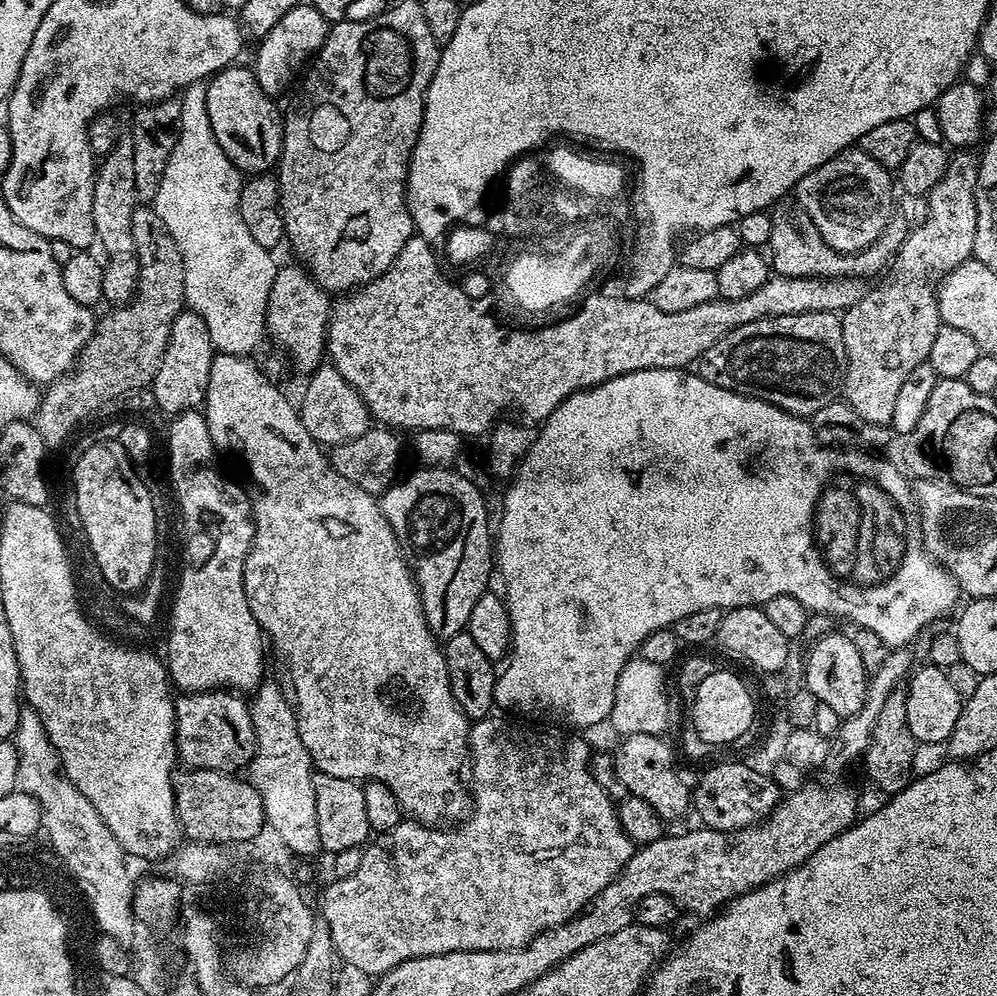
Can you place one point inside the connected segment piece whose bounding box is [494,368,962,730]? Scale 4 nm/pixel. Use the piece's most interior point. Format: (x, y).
(653, 495)

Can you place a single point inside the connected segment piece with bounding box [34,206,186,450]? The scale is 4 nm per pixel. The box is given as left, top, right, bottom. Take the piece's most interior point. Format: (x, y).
(124, 353)

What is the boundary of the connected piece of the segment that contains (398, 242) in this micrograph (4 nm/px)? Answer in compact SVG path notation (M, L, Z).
M345 18L333 23L328 30L328 37L320 50L316 52L311 61L312 69L296 96L296 105L283 117L284 141L280 147L280 159L278 161L278 179L280 182L280 213L284 223L284 234L287 243L292 243L292 248L301 256L308 269L308 273L314 277L320 287L329 294L347 294L357 286L369 284L377 280L398 258L402 246L412 235L412 215L408 212L408 201L406 199L406 185L408 182L408 164L412 161L412 151L418 142L418 134L424 117L424 95L428 93L428 87L432 76L436 72L436 64L440 56L372 56L372 60L364 60L368 52L356 44L356 40L364 40L364 32L372 28L371 18L352 20Z

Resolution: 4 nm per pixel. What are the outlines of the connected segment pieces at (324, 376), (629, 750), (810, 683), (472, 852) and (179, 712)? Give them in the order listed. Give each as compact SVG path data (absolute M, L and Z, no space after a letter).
M321 363L307 380L308 385L305 386L300 400L298 399L298 411L302 426L306 426L306 430L317 444L321 446L345 444L368 432L370 427L368 407L354 390L354 386L350 386L350 382L346 382L346 378L342 378L342 374L338 374L338 370L332 367L331 363Z
M630 734L623 737L616 748L614 763L618 778L622 780L629 796L642 798L642 802L650 802L654 810L665 822L680 820L684 811L690 808L690 788L684 785L682 777L676 773L676 760L672 757L672 748L664 736L650 734Z
M832 630L828 635L821 636L813 643L808 652L808 661L804 664L803 687L818 698L819 703L830 706L841 718L858 714L866 702L869 673L862 666L862 658L854 647L851 635Z
M489 714L483 720L477 720L468 729L468 760L470 761L470 768L472 764L472 784L470 780L470 811L457 823L455 826L429 826L427 824L419 823L411 818L401 819L398 826L394 826L394 830L389 832L381 832L363 849L363 856L361 858L361 865L358 870L349 877L342 879L333 879L332 885L324 892L324 897L320 900L319 915L324 920L326 926L329 927L330 938L333 939L333 944L336 947L336 952L339 959L343 963L350 966L356 966L358 970L368 973L369 976L376 978L381 974L389 972L394 966L398 966L407 960L414 958L422 958L423 956L437 956L438 954L450 954L451 952L469 952L470 950L510 950L511 948L521 948L526 946L538 934L543 932L551 932L553 928L564 924L567 920L573 918L579 913L585 911L588 905L592 903L592 899L598 895L602 890L606 890L606 886L610 886L610 882L614 882L621 870L626 866L626 862L630 862L634 845L628 835L622 830L622 826L618 822L618 814L616 813L617 805L608 796L606 790L602 790L602 786L598 786L598 782L592 777L590 771L590 755L588 756L588 744L584 740L579 740L579 735L568 734L572 736L563 736L560 732L539 732L536 728L531 728L528 724L519 724L518 721L512 720L516 718L509 718L504 714Z
M232 690L184 692L175 697L174 703L176 755L185 769L209 768L233 774L247 769L256 753L256 736L249 705L243 695Z

